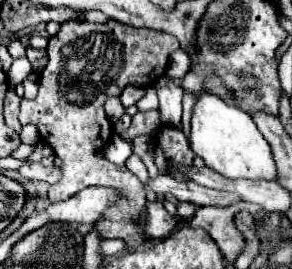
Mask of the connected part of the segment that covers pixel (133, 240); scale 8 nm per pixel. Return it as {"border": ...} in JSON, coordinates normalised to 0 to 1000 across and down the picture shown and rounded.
{"border":[[[233,74],[205,97],[199,126],[171,141],[164,164],[164,238],[137,268],[130,357],[110,372],[75,364],[68,387],[68,461],[116,461],[130,468],[137,506],[151,528],[185,558],[185,572],[212,595],[205,602],[205,639],[212,662],[171,691],[164,706],[164,743],[171,751],[205,751],[240,736],[247,721],[274,714],[281,699],[301,691],[390,691],[418,714],[418,743],[397,766],[397,781],[377,781],[356,796],[356,810],[336,825],[336,840],[356,840],[342,862],[349,885],[418,885],[438,907],[438,929],[493,929],[514,892],[500,892],[493,870],[493,810],[500,810],[500,721],[486,699],[486,677],[432,625],[432,617],[397,617],[349,587],[349,550],[370,535],[384,513],[384,461],[356,424],[356,379],[377,357],[411,357],[411,342],[438,320],[527,320],[548,283],[562,283],[575,253],[575,216],[596,186],[610,186],[616,164],[596,134],[562,126],[548,112],[521,104],[466,104],[466,97],[432,97],[397,74],[370,74],[356,89],[315,89],[295,74]]]}

